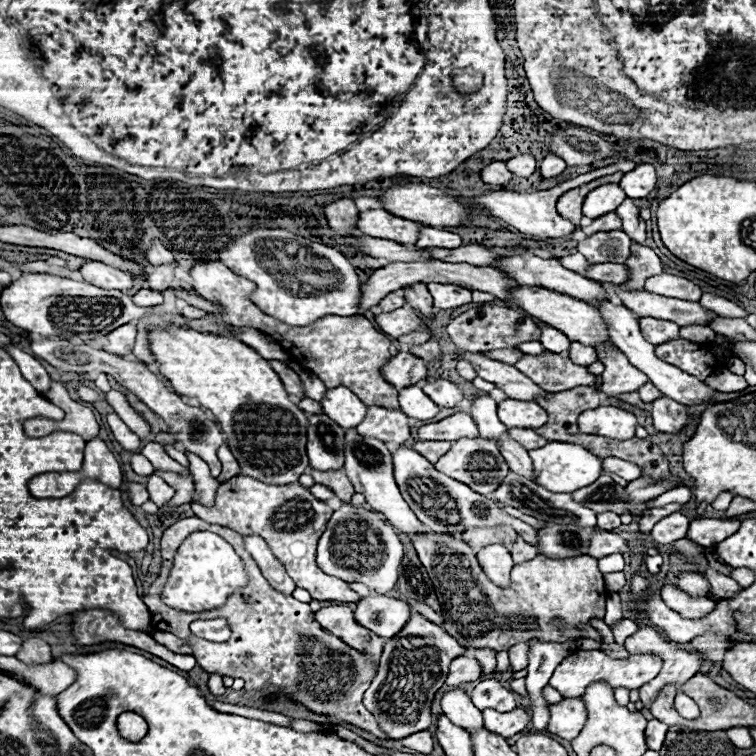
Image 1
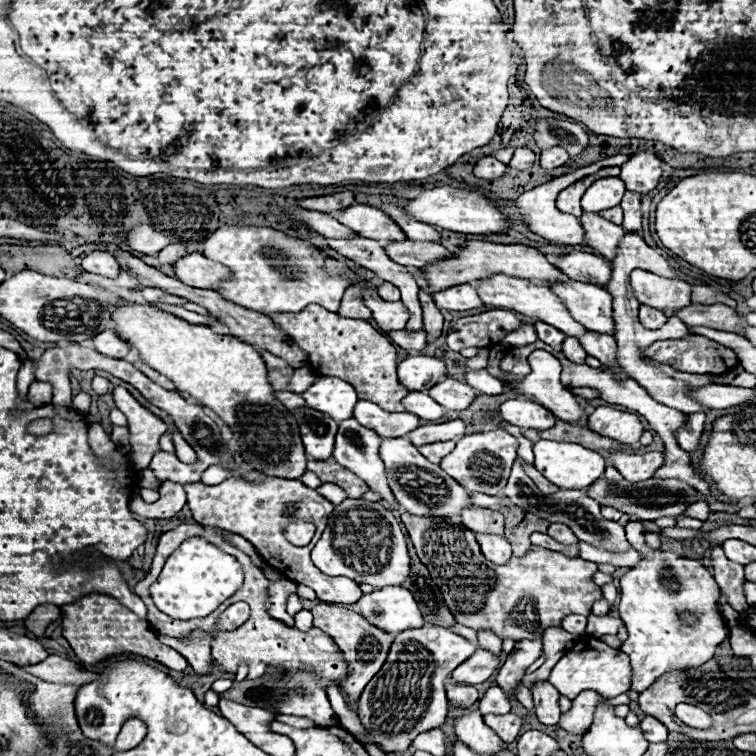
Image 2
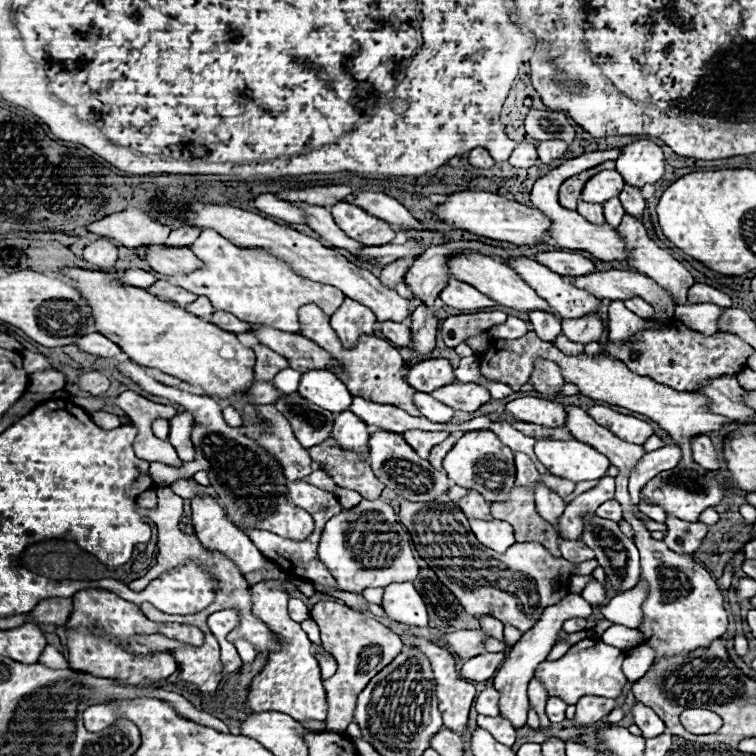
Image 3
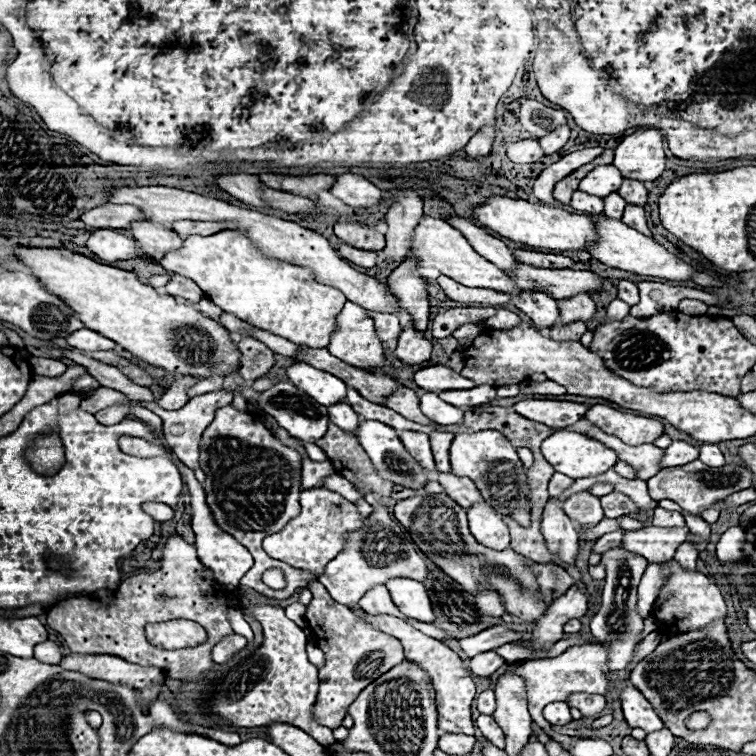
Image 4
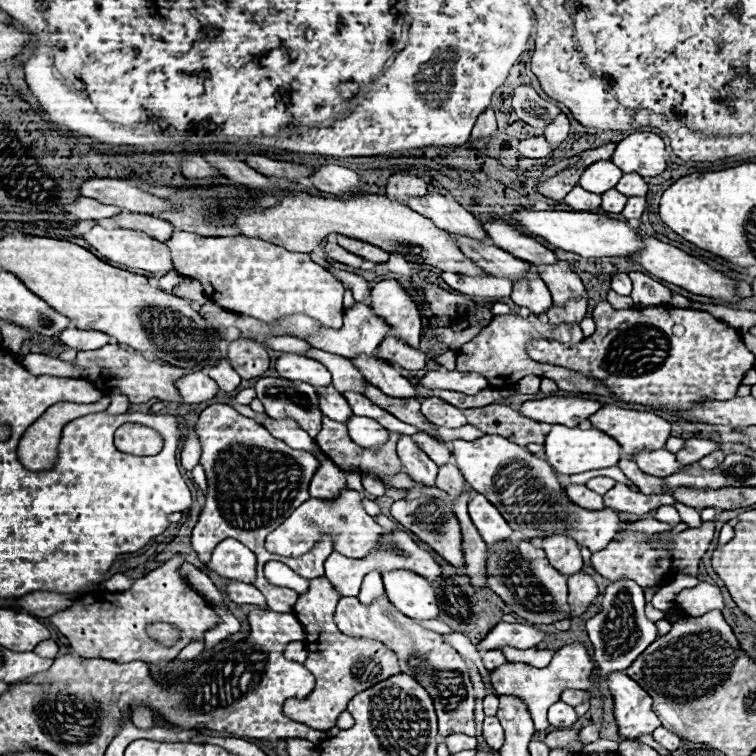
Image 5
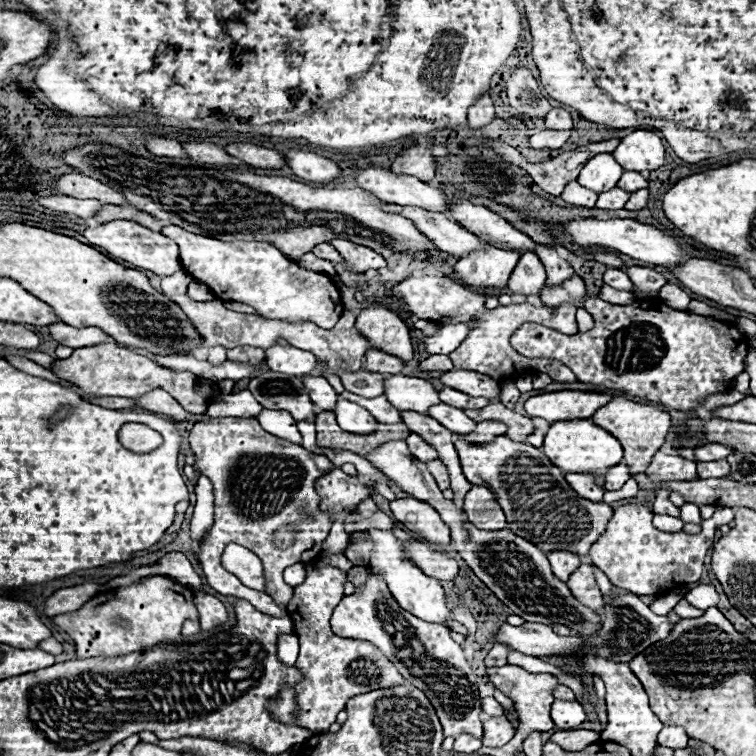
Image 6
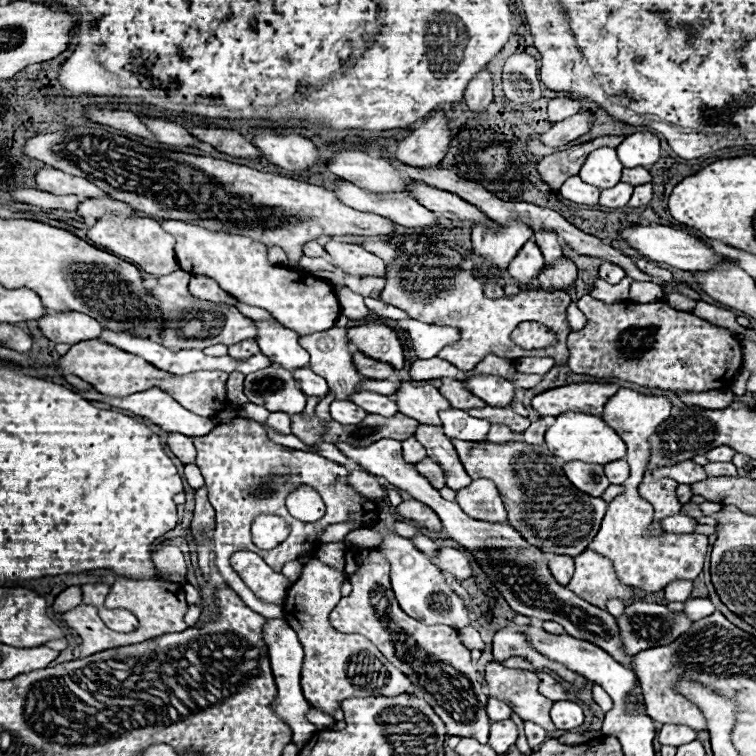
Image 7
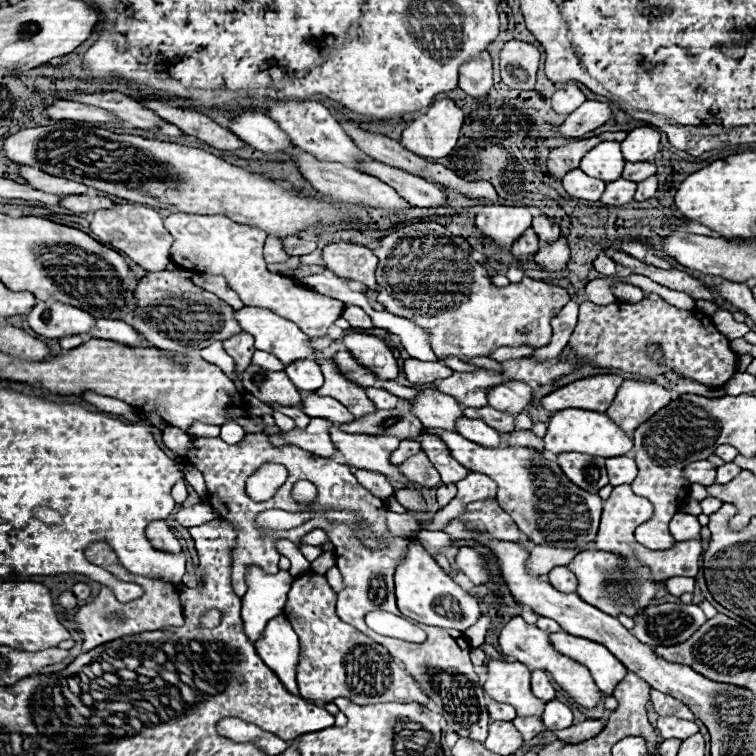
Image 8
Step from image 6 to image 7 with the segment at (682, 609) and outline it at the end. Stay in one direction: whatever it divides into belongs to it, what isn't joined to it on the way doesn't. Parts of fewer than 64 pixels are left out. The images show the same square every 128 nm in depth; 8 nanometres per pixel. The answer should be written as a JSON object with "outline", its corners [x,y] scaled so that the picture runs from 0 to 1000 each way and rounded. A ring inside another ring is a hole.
{"outline":[[[910,791],[905,799],[907,799],[907,802],[905,802],[905,810],[907,810],[915,820],[934,817],[934,815],[939,815],[939,812],[947,807],[944,799],[942,799],[937,791]]]}

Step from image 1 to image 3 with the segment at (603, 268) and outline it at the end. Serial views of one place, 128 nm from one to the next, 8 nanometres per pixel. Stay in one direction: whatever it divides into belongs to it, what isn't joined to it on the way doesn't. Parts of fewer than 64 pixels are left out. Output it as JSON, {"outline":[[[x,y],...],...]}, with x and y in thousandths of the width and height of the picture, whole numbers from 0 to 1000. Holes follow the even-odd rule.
{"outline":[[[712,333],[706,336],[706,344],[722,354],[728,354],[730,360],[738,360],[741,365],[772,365],[780,360],[788,360],[783,344],[770,341],[765,336],[757,333]]]}

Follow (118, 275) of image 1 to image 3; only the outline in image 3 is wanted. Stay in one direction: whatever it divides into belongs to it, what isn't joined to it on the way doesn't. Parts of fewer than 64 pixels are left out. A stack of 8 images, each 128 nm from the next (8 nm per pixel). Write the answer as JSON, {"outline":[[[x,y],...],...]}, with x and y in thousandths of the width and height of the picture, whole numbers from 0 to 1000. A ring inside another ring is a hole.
{"outline":[[[130,315],[111,328],[111,344],[132,352],[132,357],[148,357],[156,344],[156,325],[148,315]]]}

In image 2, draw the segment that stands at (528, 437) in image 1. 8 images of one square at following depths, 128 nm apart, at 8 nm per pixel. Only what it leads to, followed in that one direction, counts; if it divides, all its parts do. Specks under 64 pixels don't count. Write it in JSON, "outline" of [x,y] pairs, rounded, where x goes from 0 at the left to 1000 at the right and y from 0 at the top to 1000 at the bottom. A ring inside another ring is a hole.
{"outline":[[[667,569],[616,574],[603,587],[601,598],[595,598],[595,603],[585,606],[582,619],[619,648],[638,651],[646,656],[661,656],[669,646],[669,635],[675,630],[675,616],[680,611],[683,593],[685,593],[685,582]]]}

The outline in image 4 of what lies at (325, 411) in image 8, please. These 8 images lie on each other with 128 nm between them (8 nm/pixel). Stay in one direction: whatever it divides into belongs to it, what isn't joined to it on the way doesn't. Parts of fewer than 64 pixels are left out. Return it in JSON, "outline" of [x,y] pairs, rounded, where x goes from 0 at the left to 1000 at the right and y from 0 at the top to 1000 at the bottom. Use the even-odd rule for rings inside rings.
{"outline":[[[479,556],[474,561],[471,579],[481,590],[481,595],[487,598],[487,603],[489,603],[495,619],[500,622],[500,627],[511,635],[519,635],[521,640],[529,640],[529,643],[537,643],[537,646],[545,646],[545,648],[556,648],[561,638],[577,632],[574,624],[561,624],[550,614],[550,608],[532,593],[532,585],[526,582],[521,566],[511,566],[511,561],[500,561],[497,556]]]}

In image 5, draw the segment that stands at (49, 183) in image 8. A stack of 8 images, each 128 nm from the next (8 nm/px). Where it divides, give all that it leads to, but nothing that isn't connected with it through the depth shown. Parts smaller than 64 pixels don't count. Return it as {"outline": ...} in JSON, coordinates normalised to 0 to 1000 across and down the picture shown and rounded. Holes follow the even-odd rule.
{"outline":[[[119,235],[103,246],[108,259],[119,259],[135,270],[159,272],[161,278],[183,280],[183,283],[212,283],[214,278],[225,278],[220,265],[198,259],[183,251],[177,243],[153,235]]]}

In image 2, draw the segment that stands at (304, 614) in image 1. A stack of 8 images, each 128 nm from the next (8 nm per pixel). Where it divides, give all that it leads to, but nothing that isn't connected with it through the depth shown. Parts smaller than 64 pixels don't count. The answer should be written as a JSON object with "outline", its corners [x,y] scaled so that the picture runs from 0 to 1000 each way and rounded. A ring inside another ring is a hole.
{"outline":[[[241,693],[241,696],[235,696],[235,698],[230,698],[230,701],[222,701],[222,704],[217,704],[217,706],[212,709],[212,717],[209,717],[209,725],[206,725],[206,735],[204,735],[204,743],[201,743],[201,751],[198,751],[198,757],[193,759],[193,765],[188,765],[188,767],[177,775],[177,783],[193,796],[193,802],[196,802],[193,817],[196,817],[198,828],[201,828],[209,839],[230,841],[230,844],[243,844],[243,841],[249,841],[251,836],[262,833],[262,831],[278,836],[278,839],[283,841],[283,847],[280,847],[280,868],[283,868],[286,881],[288,881],[294,889],[312,889],[315,878],[317,878],[317,876],[325,876],[325,878],[328,878],[328,897],[331,897],[331,899],[344,897],[344,894],[349,892],[352,881],[362,881],[362,884],[368,884],[370,889],[373,889],[373,886],[389,886],[389,884],[415,884],[415,889],[421,892],[423,899],[431,899],[431,902],[434,902],[434,899],[442,899],[442,902],[452,899],[452,897],[460,892],[458,876],[455,876],[452,862],[447,860],[447,854],[437,847],[437,841],[431,841],[431,839],[429,839],[426,833],[421,833],[421,831],[418,831],[418,833],[410,833],[410,836],[397,836],[397,833],[389,833],[389,831],[384,831],[384,828],[378,828],[378,825],[373,825],[373,823],[352,815],[352,807],[349,807],[352,783],[349,783],[349,778],[352,778],[354,772],[357,772],[357,767],[352,767],[349,759],[347,759],[341,751],[333,749],[331,738],[325,738],[323,730],[317,730],[315,725],[310,725],[307,720],[302,720],[296,709],[291,709],[288,704],[283,704],[283,701],[278,701],[278,698],[270,698],[270,696],[265,696],[265,693]],[[257,709],[272,712],[275,717],[291,722],[296,730],[307,733],[307,735],[320,746],[320,751],[323,751],[323,772],[320,772],[320,778],[312,780],[302,794],[296,794],[278,815],[272,815],[272,817],[254,817],[254,820],[233,820],[233,817],[225,817],[225,815],[209,810],[209,804],[204,802],[204,796],[201,796],[201,791],[198,791],[198,780],[196,780],[196,778],[198,778],[198,772],[209,765],[209,757],[214,754],[214,746],[217,746],[220,738],[230,730],[230,725],[235,725],[243,714],[257,712]],[[317,794],[331,802],[331,817],[323,823],[323,828],[317,828],[317,831],[312,831],[312,833],[307,833],[307,836],[286,836],[286,833],[283,833],[286,817],[288,817],[304,799],[317,796]]]}

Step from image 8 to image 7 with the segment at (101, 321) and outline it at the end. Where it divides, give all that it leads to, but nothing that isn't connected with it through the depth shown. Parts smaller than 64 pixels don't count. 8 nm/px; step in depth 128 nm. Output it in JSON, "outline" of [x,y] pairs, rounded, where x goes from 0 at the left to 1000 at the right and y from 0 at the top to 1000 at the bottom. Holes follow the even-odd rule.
{"outline":[[[143,434],[135,437],[132,450],[140,450],[143,455],[151,455],[151,458],[156,458],[156,460],[172,466],[172,468],[188,471],[188,474],[198,476],[198,481],[204,481],[204,484],[209,484],[209,487],[214,487],[214,489],[220,489],[220,492],[230,492],[230,495],[251,495],[251,492],[272,489],[272,487],[288,487],[288,489],[302,492],[302,495],[304,495],[307,489],[317,489],[320,495],[331,495],[331,492],[339,492],[339,489],[347,489],[347,487],[360,484],[360,479],[357,479],[352,471],[347,471],[347,466],[341,466],[339,471],[333,471],[333,474],[328,474],[328,476],[320,476],[320,479],[307,476],[304,471],[280,474],[280,471],[270,471],[267,463],[225,463],[225,460],[217,460],[214,455],[201,452],[201,450],[193,447],[193,444],[180,444],[180,442],[175,442],[175,439],[151,439],[151,437],[143,437]]]}

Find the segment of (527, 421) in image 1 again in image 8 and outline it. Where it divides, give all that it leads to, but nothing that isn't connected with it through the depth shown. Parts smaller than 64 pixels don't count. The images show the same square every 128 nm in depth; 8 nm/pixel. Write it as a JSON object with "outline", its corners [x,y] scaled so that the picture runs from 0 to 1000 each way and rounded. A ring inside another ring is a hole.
{"outline":[[[791,495],[770,500],[720,524],[717,537],[730,548],[749,540],[802,545],[823,505],[825,500],[820,495]]]}

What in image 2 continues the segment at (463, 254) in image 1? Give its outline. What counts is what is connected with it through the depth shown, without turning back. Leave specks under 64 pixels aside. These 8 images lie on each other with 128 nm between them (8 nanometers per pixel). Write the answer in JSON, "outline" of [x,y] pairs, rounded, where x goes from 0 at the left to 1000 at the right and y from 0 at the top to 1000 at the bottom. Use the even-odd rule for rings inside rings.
{"outline":[[[529,317],[516,320],[508,325],[508,333],[513,341],[532,352],[550,352],[558,354],[561,349],[569,349],[579,341],[595,339],[598,333],[590,331],[585,323],[577,320],[550,320],[550,317]]]}

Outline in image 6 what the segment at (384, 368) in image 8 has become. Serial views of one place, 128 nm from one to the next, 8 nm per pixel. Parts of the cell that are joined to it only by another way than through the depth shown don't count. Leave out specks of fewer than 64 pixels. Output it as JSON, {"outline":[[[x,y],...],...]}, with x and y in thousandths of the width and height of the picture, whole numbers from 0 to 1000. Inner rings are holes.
{"outline":[[[511,405],[484,407],[471,421],[471,434],[495,463],[519,468],[532,479],[545,476],[542,437],[521,410]]]}

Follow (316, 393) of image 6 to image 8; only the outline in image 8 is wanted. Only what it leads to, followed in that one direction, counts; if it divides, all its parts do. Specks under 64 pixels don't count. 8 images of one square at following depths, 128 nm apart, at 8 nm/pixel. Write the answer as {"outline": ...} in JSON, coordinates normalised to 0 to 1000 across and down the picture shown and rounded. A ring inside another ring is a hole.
{"outline":[[[392,476],[389,481],[378,481],[378,495],[389,505],[389,511],[402,519],[421,516],[429,503],[415,476]]]}

